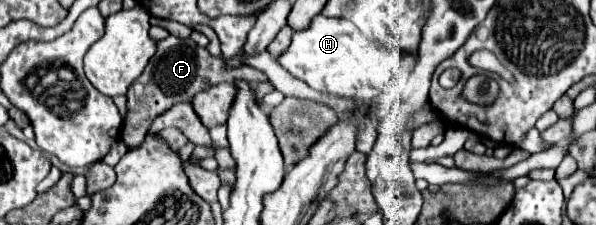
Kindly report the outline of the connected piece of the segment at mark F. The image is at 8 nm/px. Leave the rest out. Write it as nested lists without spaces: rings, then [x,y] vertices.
[[[166,37],[162,41],[158,41],[158,51],[154,53],[154,57],[150,59],[150,63],[146,65],[144,73],[130,85],[126,99],[128,99],[128,113],[124,119],[124,127],[122,127],[122,141],[126,147],[138,147],[144,143],[148,129],[152,125],[152,121],[162,115],[166,109],[170,109],[174,103],[180,101],[192,101],[192,97],[208,87],[214,87],[218,83],[234,83],[234,81],[248,81],[252,85],[268,81],[268,77],[258,71],[252,69],[248,65],[240,65],[240,67],[226,67],[222,57],[212,57],[208,53],[208,49],[202,49],[198,45],[194,45],[194,41],[190,39],[178,39],[178,37]]]

